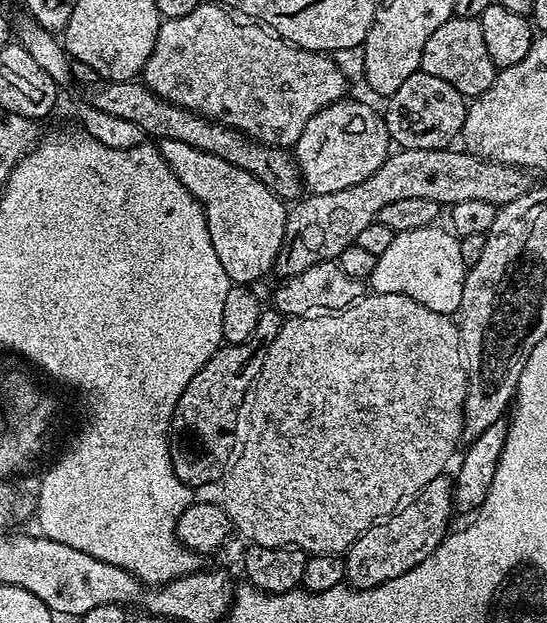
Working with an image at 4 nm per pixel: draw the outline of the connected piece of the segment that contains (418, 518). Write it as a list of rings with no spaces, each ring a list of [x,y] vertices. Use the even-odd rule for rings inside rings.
[[[449,477],[432,480],[407,501],[397,512],[385,519],[384,524],[370,524],[362,535],[350,545],[346,559],[346,582],[356,590],[376,588],[396,576],[404,576],[416,564],[428,560],[432,552],[444,541],[450,526],[450,513],[455,513],[454,487]]]

